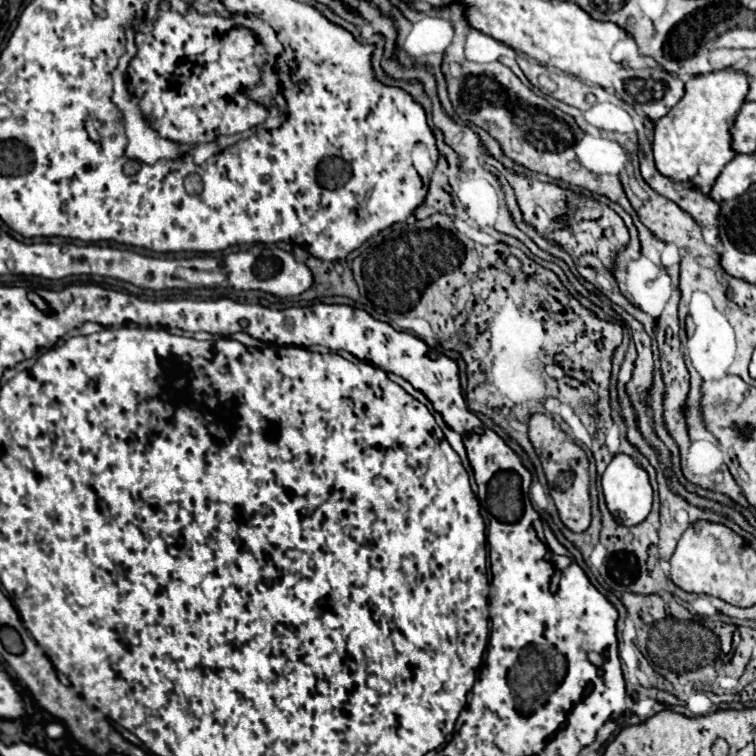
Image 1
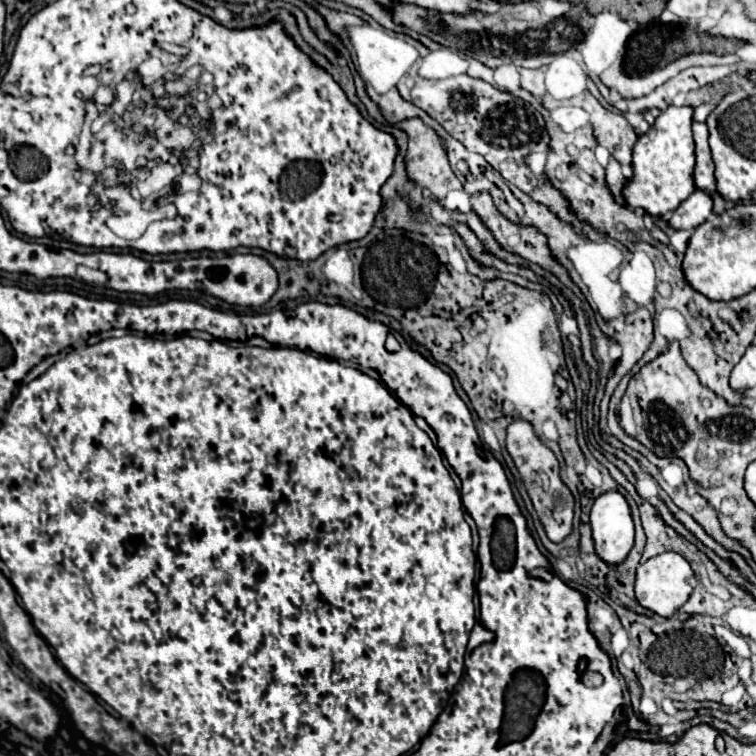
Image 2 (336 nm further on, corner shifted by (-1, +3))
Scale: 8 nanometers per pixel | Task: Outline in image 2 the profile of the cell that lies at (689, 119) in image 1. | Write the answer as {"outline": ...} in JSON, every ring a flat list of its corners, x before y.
{"outline":[[691,107,665,109,653,127,637,139,633,147,633,177,623,185,623,199,629,209,643,209,653,217,663,217,665,213,677,209,693,191,693,167,695,167,695,143,691,137]]}

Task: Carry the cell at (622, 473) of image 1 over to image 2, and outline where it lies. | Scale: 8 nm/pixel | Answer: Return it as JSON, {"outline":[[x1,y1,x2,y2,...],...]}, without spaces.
{"outline":[[617,491,595,499,591,507,591,531,595,553,607,565,625,561,633,547,633,519,629,505]]}

